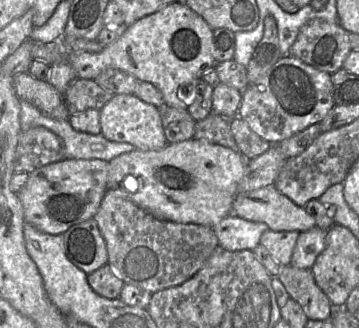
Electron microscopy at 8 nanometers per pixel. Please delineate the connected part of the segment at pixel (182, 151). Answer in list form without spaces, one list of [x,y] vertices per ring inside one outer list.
[[[193,138],[168,144],[161,151],[134,149],[108,162],[107,190],[119,191],[154,217],[213,227],[232,213],[248,162],[238,151]]]

